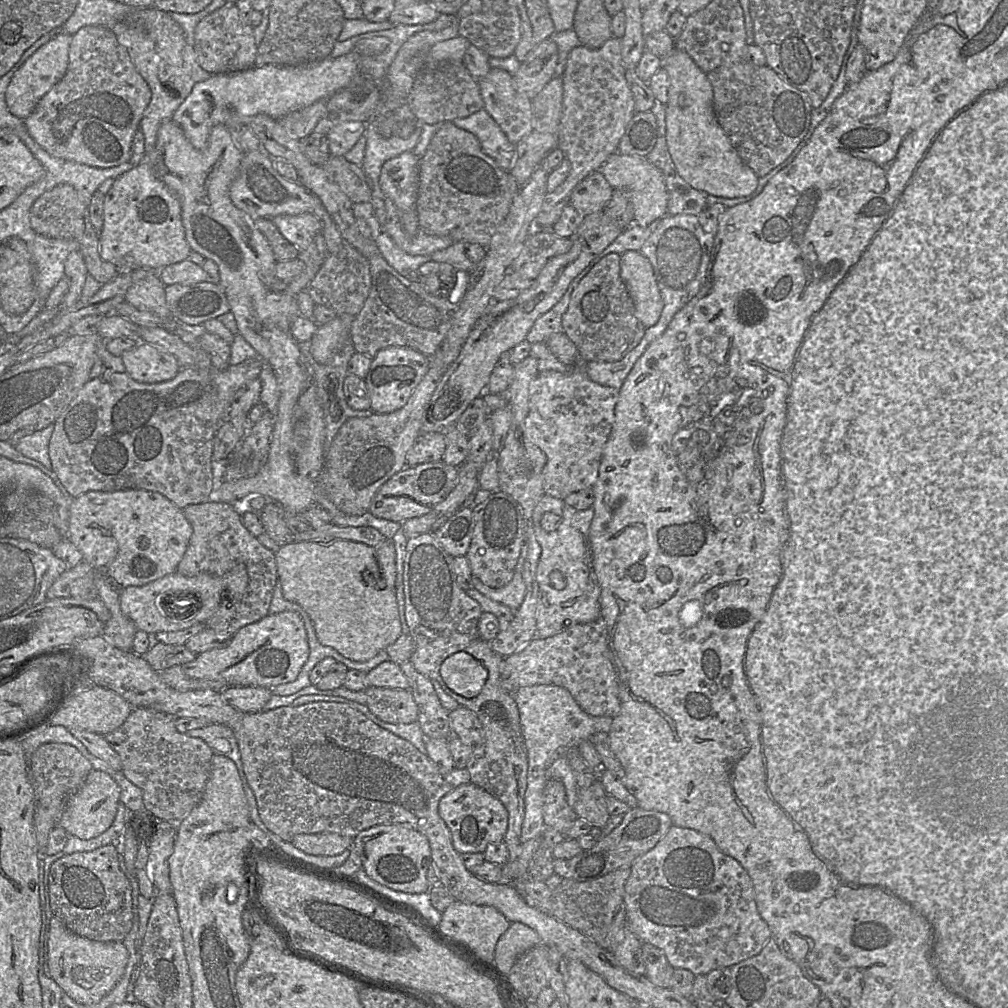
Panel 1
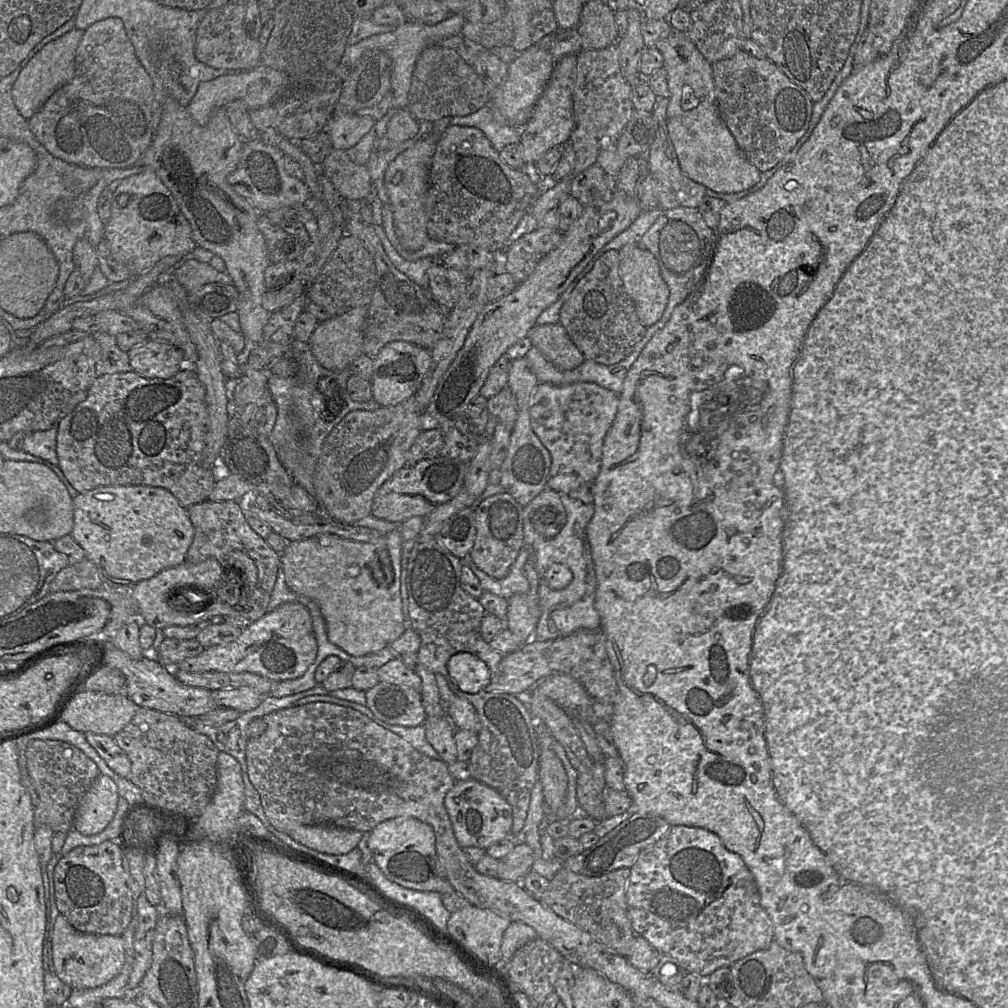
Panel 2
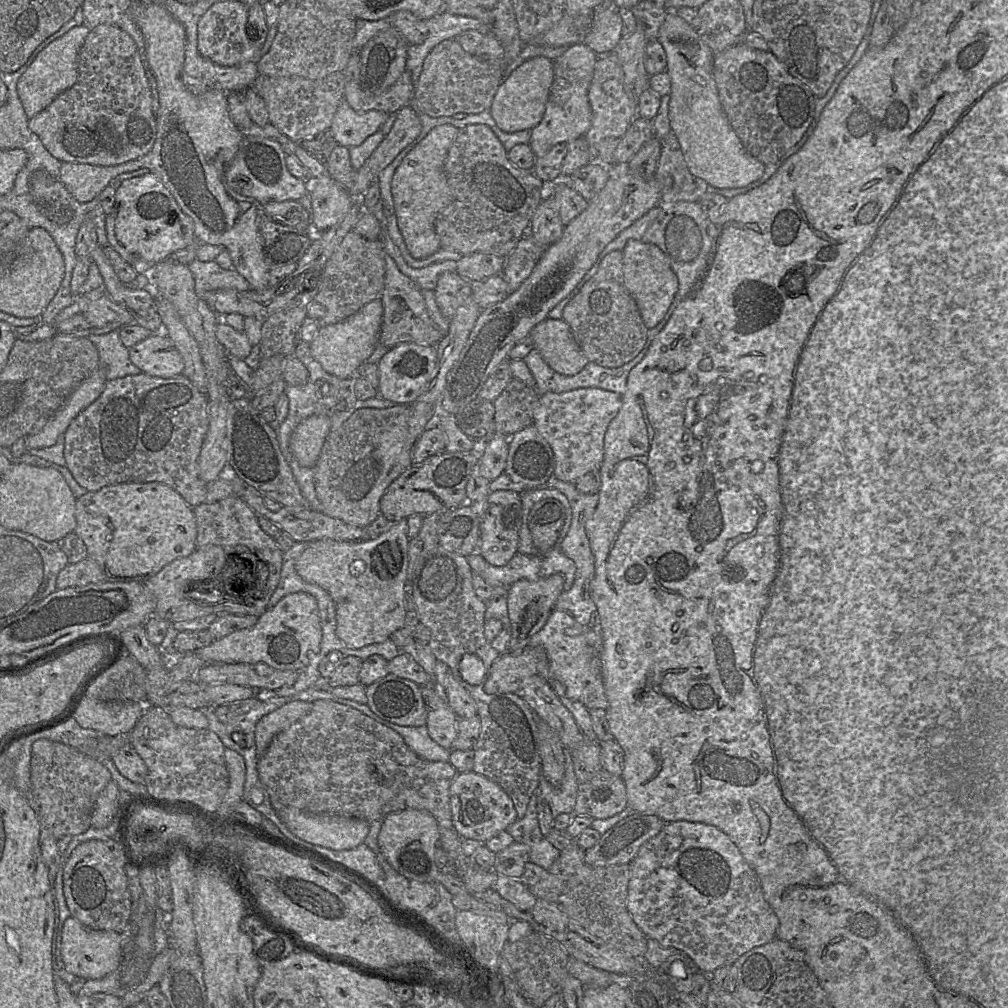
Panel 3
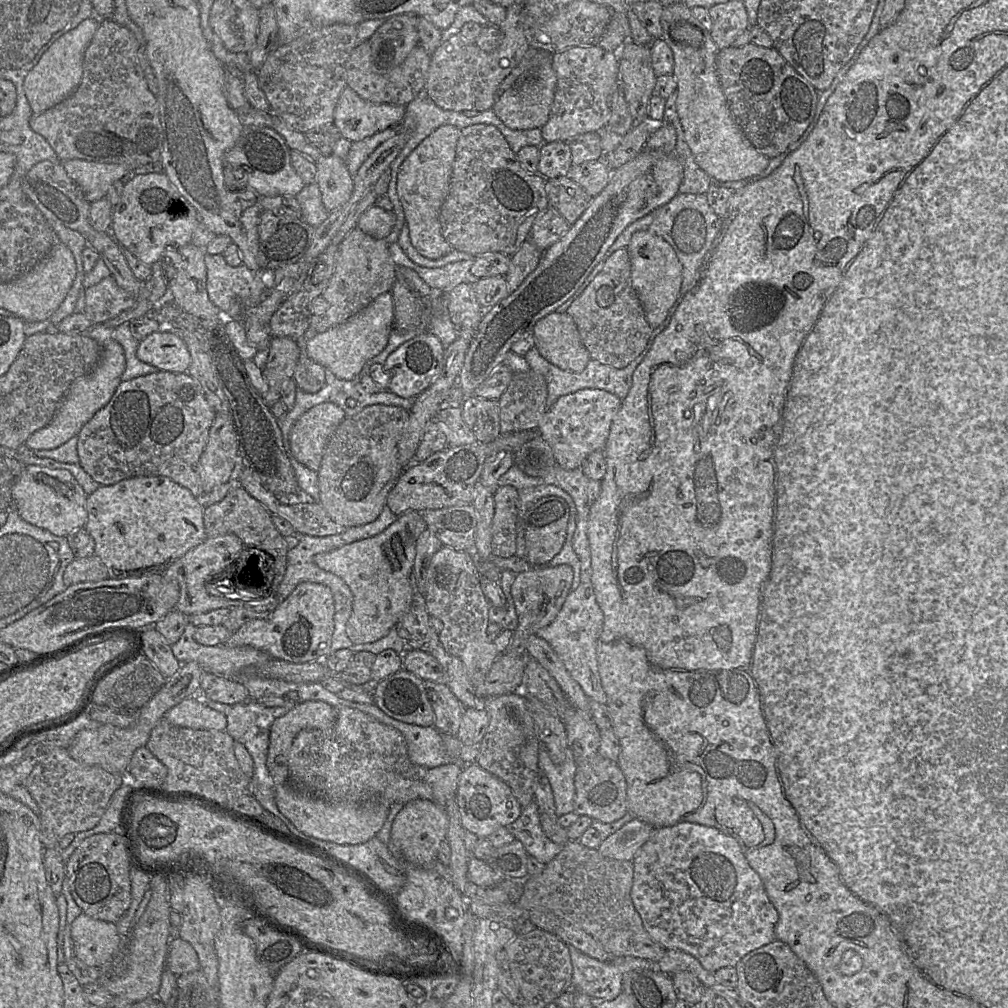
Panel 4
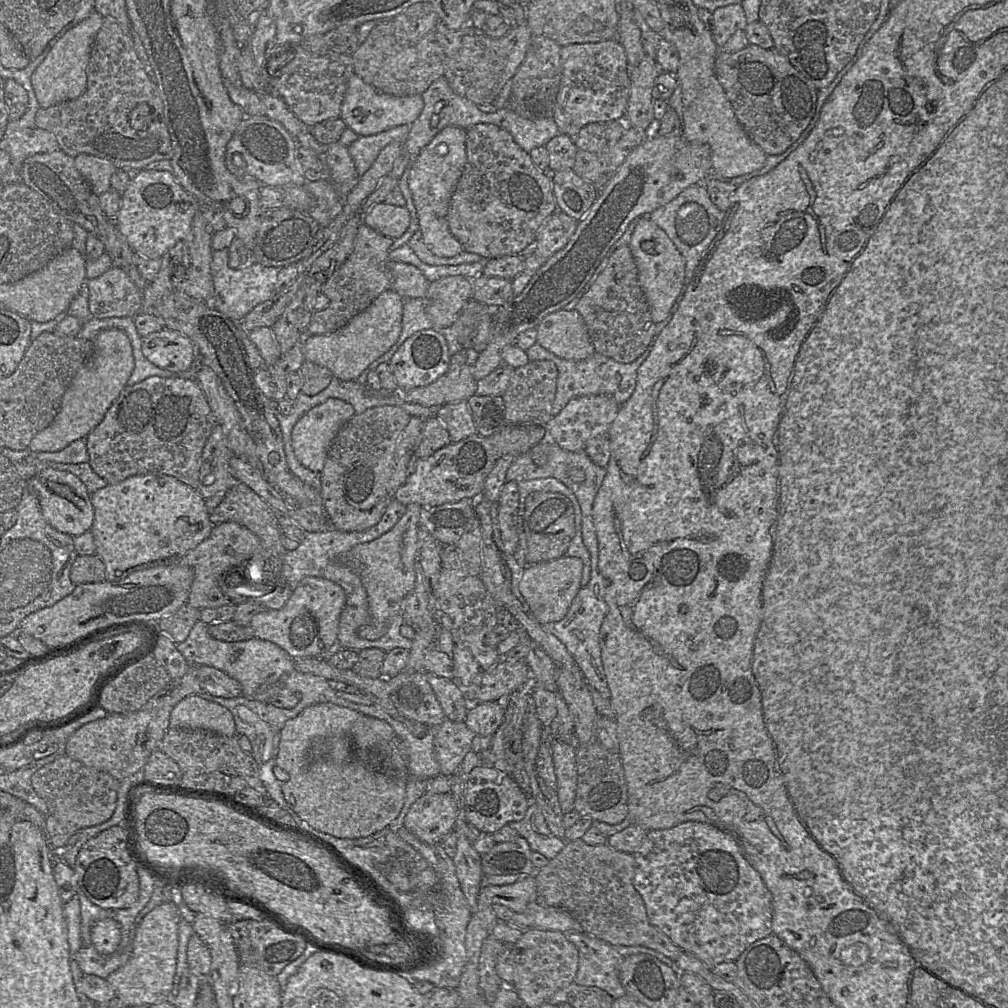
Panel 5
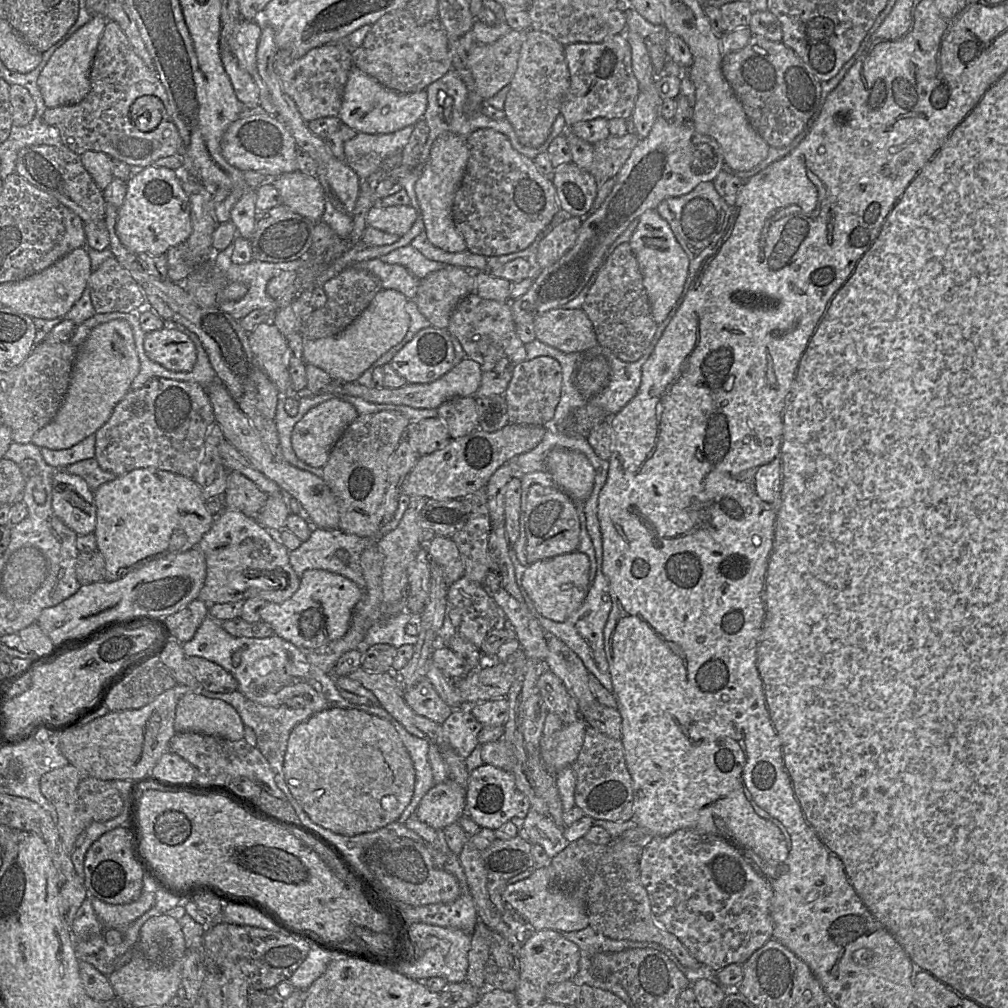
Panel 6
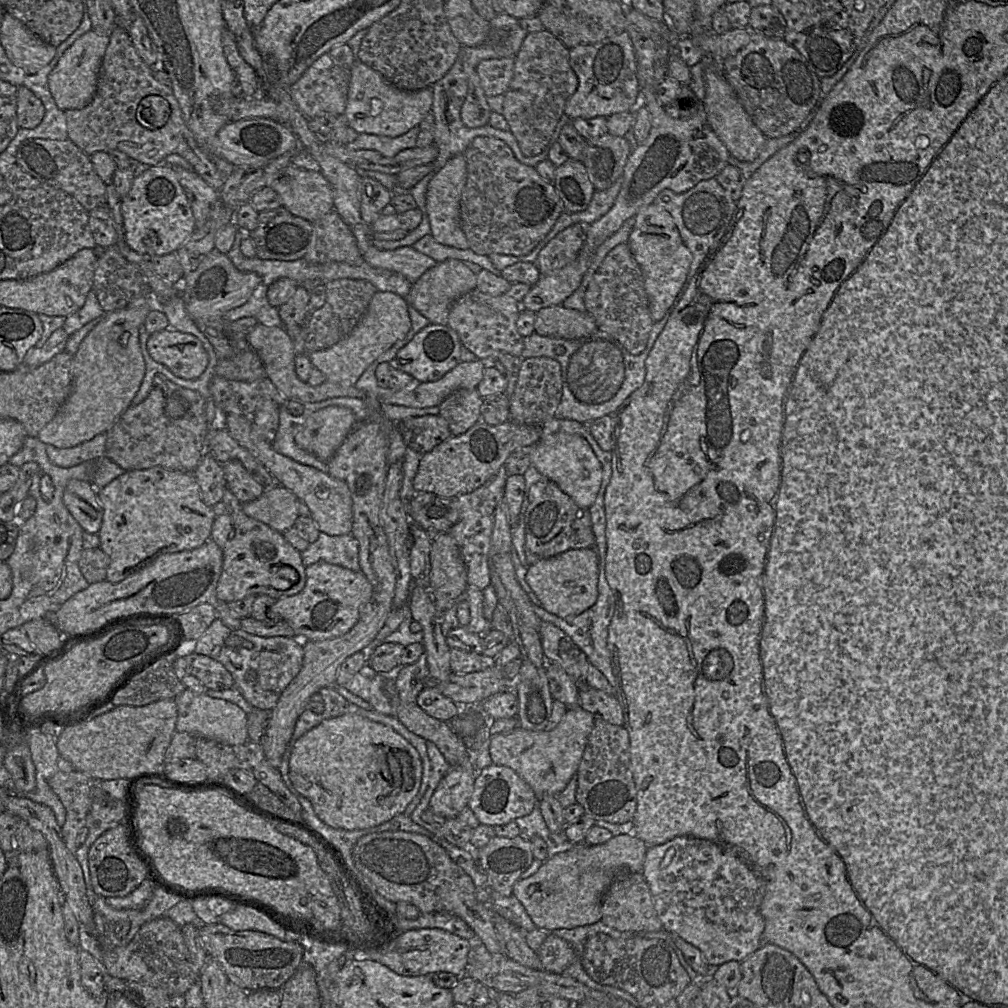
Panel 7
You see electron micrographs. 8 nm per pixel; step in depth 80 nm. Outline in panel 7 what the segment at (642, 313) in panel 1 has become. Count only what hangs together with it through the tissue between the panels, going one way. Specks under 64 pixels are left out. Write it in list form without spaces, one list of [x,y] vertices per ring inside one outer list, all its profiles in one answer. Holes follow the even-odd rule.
[[[655,203],[638,211],[627,244],[643,274],[651,317],[658,322],[671,314],[682,297],[692,254],[684,244],[672,216]]]

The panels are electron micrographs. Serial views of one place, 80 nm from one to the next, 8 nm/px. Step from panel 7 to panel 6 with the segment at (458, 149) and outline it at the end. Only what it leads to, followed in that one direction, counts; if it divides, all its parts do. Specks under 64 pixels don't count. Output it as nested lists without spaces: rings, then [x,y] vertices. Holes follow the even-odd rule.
[[[453,68],[450,69],[443,77],[431,83],[425,90],[427,92],[427,109],[422,116],[422,120],[424,120],[429,127],[429,135],[420,154],[421,173],[425,162],[429,158],[430,149],[433,142],[445,132],[450,132],[466,139],[471,133],[478,129],[492,129],[505,135],[514,150],[533,161],[538,154],[547,152],[552,140],[558,137],[560,134],[564,134],[567,130],[565,119],[561,114],[559,114],[552,125],[548,138],[542,145],[536,148],[522,145],[519,142],[512,125],[506,118],[496,120],[490,119],[479,111],[473,114],[467,114],[464,111],[464,107],[468,101],[468,88],[458,72]]]

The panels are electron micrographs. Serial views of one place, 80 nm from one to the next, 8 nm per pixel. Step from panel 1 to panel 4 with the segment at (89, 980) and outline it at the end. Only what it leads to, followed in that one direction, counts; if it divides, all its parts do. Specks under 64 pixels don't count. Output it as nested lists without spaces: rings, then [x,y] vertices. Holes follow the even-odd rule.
[[[81,914],[70,924],[76,957],[91,967],[109,964],[117,956],[119,936],[115,923]]]

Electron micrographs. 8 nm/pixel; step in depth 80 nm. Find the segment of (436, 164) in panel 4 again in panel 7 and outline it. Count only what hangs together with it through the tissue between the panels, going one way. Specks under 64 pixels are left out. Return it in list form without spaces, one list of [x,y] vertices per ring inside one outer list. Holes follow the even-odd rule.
[[[464,154],[451,157],[445,165],[436,170],[426,191],[426,211],[431,235],[440,244],[461,250],[469,248],[467,238],[460,224],[460,200],[467,179],[467,163]]]

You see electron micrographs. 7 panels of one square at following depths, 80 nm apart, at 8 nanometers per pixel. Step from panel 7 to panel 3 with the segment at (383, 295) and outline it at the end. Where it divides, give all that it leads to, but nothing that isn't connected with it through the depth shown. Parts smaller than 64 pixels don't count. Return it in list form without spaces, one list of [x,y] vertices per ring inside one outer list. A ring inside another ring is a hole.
[[[378,298],[338,323],[319,327],[313,340],[309,342],[311,355],[328,373],[338,378],[356,376],[358,367],[370,357],[379,344],[382,317],[383,305]]]

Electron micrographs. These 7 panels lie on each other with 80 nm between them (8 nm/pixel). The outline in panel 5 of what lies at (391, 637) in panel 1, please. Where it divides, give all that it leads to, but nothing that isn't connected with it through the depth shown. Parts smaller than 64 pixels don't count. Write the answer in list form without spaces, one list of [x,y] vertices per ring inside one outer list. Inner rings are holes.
[[[416,503],[407,505],[405,513],[389,531],[370,542],[354,546],[338,558],[340,563],[358,574],[367,591],[371,619],[358,630],[361,638],[377,640],[382,637],[391,620],[401,613],[402,601],[415,585],[421,508]]]

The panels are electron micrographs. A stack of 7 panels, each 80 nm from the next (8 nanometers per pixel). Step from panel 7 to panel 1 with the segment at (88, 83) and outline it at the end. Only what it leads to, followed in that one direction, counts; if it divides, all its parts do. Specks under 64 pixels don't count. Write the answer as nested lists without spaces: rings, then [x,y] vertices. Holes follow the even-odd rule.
[[[60,33],[36,50],[14,73],[5,92],[7,108],[24,121],[39,100],[65,75],[69,63],[72,35]]]

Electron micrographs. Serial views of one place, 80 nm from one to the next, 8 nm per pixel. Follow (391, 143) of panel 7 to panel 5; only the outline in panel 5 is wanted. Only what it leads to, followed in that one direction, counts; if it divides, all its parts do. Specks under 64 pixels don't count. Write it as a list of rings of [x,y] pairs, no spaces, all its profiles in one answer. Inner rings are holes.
[[[401,125],[371,136],[359,136],[347,148],[358,176],[362,176],[374,163],[381,150],[389,143],[404,142],[410,125]]]

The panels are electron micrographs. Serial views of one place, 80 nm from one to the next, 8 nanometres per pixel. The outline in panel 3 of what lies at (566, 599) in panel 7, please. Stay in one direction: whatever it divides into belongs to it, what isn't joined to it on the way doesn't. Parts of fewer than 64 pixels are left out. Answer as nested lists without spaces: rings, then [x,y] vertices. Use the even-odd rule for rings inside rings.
[[[558,573],[545,578],[539,577],[534,581],[518,580],[510,586],[507,596],[507,608],[511,639],[505,653],[520,653],[529,645],[532,637],[543,628],[559,595],[563,592],[564,581],[564,576]]]

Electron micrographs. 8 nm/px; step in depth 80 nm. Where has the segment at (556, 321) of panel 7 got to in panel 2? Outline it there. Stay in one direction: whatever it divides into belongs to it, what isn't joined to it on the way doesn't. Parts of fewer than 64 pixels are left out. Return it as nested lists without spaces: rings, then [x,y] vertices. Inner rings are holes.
[[[560,323],[535,325],[527,337],[560,370],[573,370],[585,360]]]

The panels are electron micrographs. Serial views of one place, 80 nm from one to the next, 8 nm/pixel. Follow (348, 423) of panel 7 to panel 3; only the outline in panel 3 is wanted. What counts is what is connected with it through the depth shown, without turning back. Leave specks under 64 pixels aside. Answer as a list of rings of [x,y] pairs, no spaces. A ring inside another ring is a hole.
[[[314,414],[303,419],[290,437],[294,458],[302,466],[314,468],[330,430],[331,419],[326,415]]]

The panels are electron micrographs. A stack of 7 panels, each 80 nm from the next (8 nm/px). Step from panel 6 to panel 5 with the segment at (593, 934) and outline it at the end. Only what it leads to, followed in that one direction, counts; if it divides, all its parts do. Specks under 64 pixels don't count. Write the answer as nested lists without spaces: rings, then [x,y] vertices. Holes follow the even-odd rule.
[[[564,932],[563,934],[577,947],[579,953],[579,965],[573,983],[580,986],[597,987],[607,992],[613,999],[626,995],[620,982],[619,968],[627,956],[645,953],[658,958],[657,951],[643,946],[614,946],[585,932]]]

